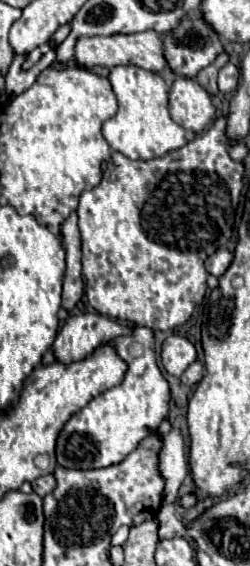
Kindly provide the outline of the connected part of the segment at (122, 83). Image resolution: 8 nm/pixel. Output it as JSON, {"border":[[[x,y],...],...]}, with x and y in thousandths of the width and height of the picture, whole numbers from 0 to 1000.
{"border":[[[472,115],[440,122],[432,143],[472,175],[472,196],[416,217],[408,235],[456,267],[504,274],[512,281],[616,281],[784,242],[768,231],[744,231],[680,210],[672,150],[632,129],[544,115]]]}

